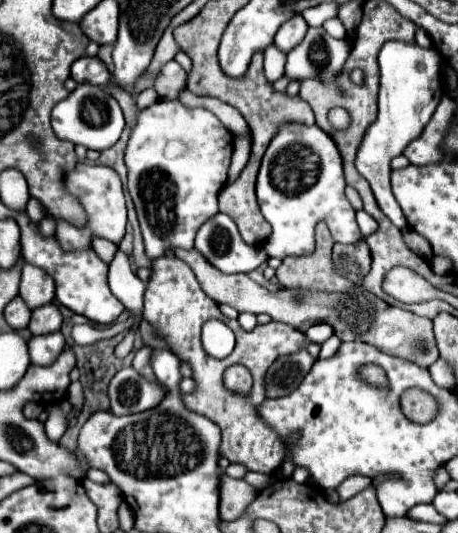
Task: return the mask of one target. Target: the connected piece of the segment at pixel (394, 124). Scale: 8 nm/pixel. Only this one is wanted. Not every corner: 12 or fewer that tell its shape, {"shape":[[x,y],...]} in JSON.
{"shape":[[388,41],[378,117],[356,169],[398,227],[390,161],[418,139],[442,99],[442,57]]}

